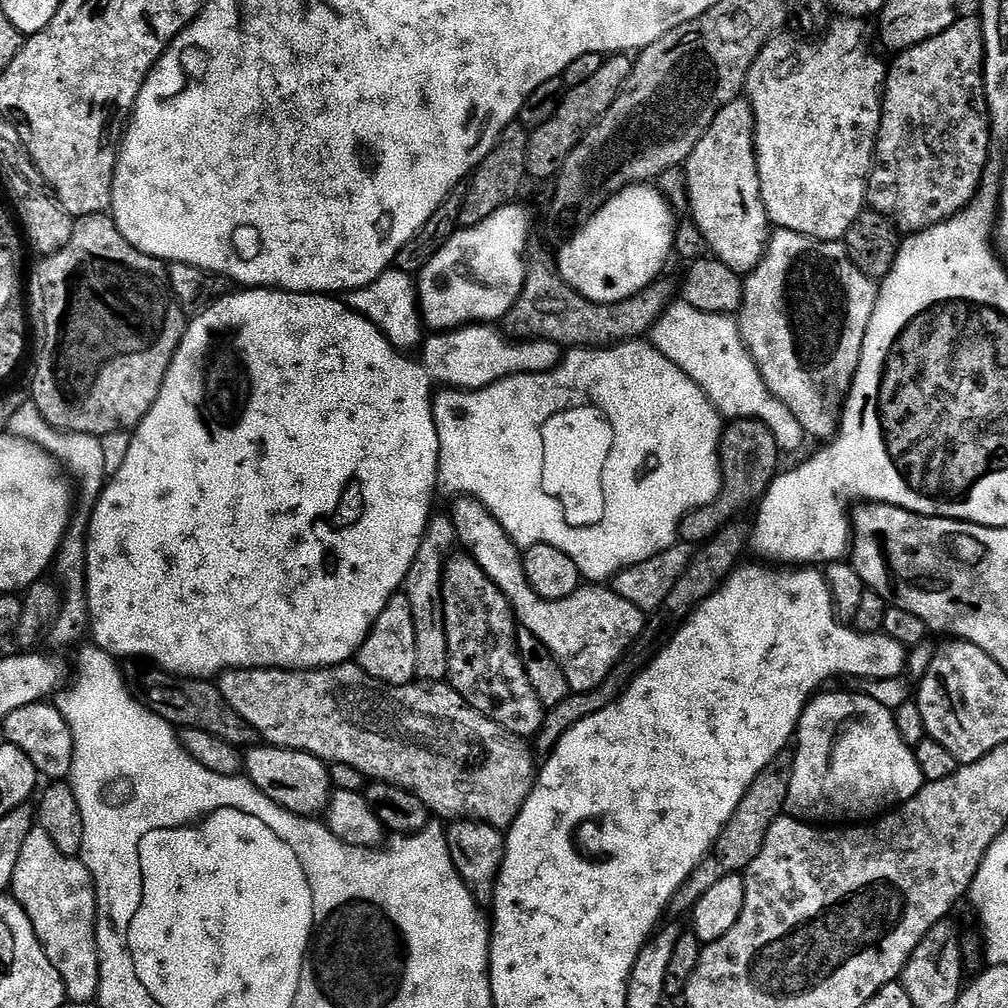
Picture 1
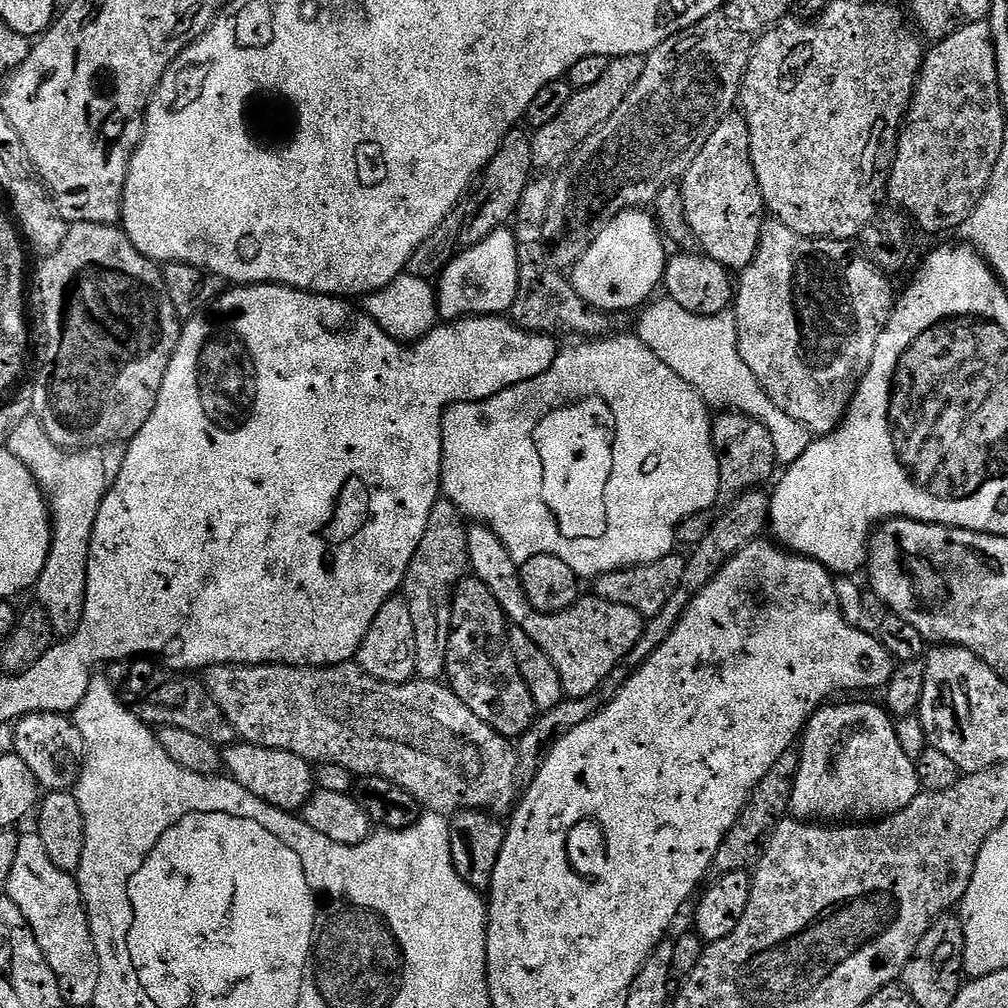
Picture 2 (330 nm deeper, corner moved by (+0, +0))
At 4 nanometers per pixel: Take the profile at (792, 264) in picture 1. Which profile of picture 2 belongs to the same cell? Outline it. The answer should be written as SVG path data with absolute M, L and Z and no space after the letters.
M776 226L773 232L765 231L761 235L756 257L739 273L740 280L738 276L738 287L734 292L739 323L748 324L738 332L744 361L749 366L756 366L759 360L772 360L768 372L780 377L773 382L771 395L797 424L809 433L816 432L812 434L817 437L826 436L840 426L856 387L864 379L872 361L882 321L894 304L894 292L892 296L884 277L887 275L867 256L856 252L851 252L848 246L817 242Z

